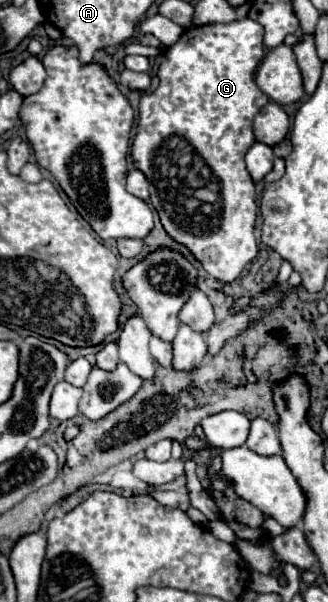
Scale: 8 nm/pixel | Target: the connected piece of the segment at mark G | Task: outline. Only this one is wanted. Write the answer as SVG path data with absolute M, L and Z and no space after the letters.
M250 17L232 23L188 27L184 35L164 51L158 67L158 87L140 99L138 131L132 141L134 167L140 169L150 183L150 201L160 215L162 227L202 263L208 275L222 283L236 281L242 269L258 255L254 237L258 207L244 155L256 141L252 119L268 103L268 97L254 81L254 73L264 57L262 37L264 27Z

